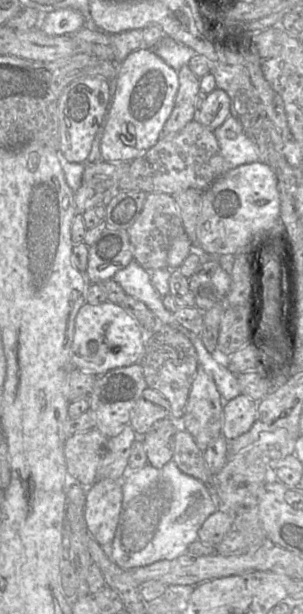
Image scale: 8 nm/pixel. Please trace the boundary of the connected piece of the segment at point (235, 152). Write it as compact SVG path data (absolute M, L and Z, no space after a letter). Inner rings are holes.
M233 116L216 128L214 135L224 158L224 173L246 163L259 161L259 151L252 140L244 133L242 124ZM227 131L236 134L234 139L226 136Z

